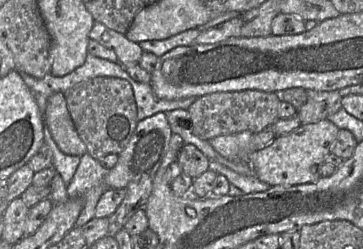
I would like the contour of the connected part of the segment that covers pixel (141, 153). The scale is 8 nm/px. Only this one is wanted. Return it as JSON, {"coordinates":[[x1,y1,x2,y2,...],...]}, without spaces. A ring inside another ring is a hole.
{"coordinates":[[164,112,138,121,135,132,127,146,119,154,115,166,108,172,105,179,106,186,108,188,126,188,130,182,139,180,143,176,154,176,168,150,172,134,167,115]]}

